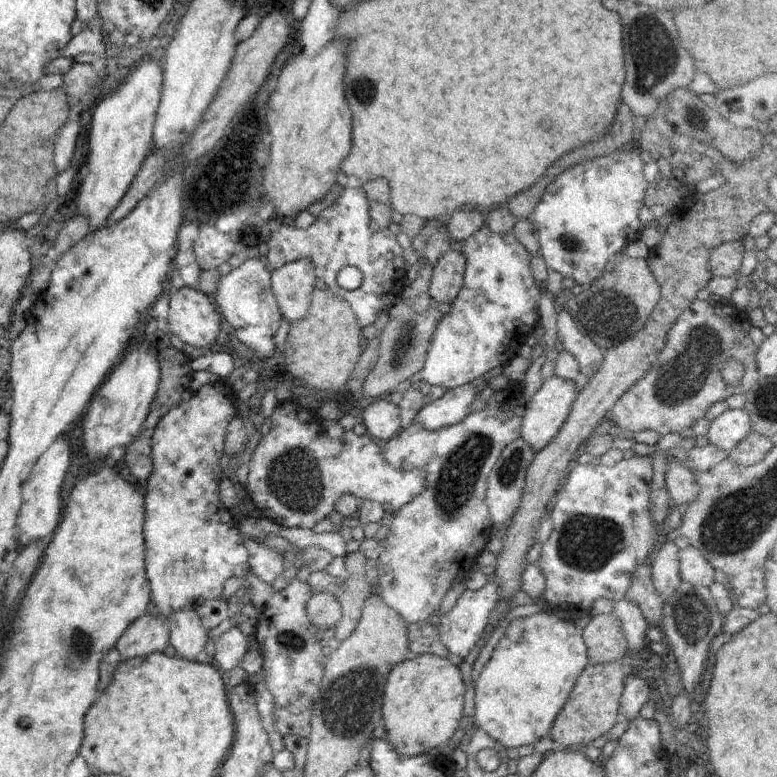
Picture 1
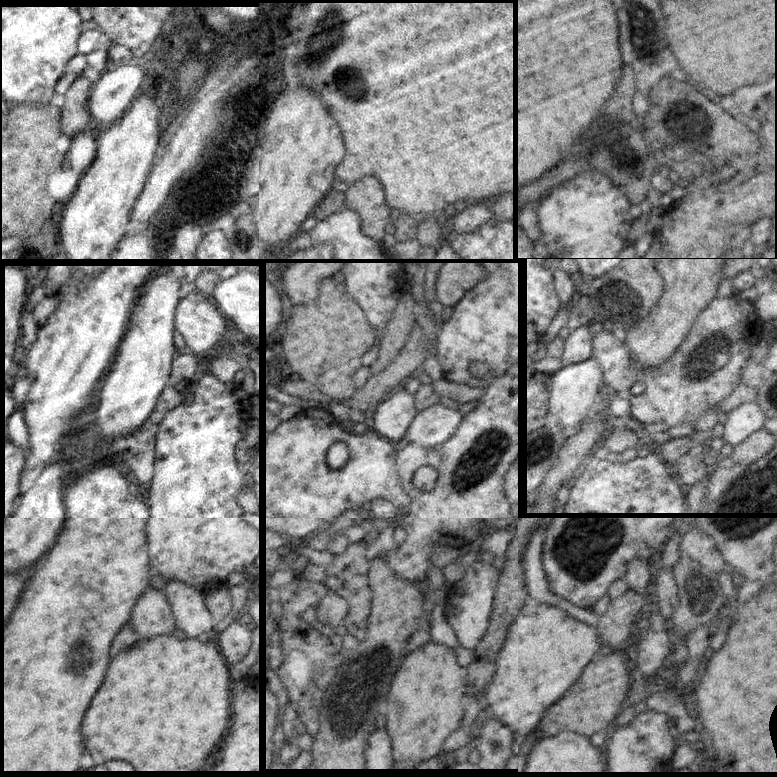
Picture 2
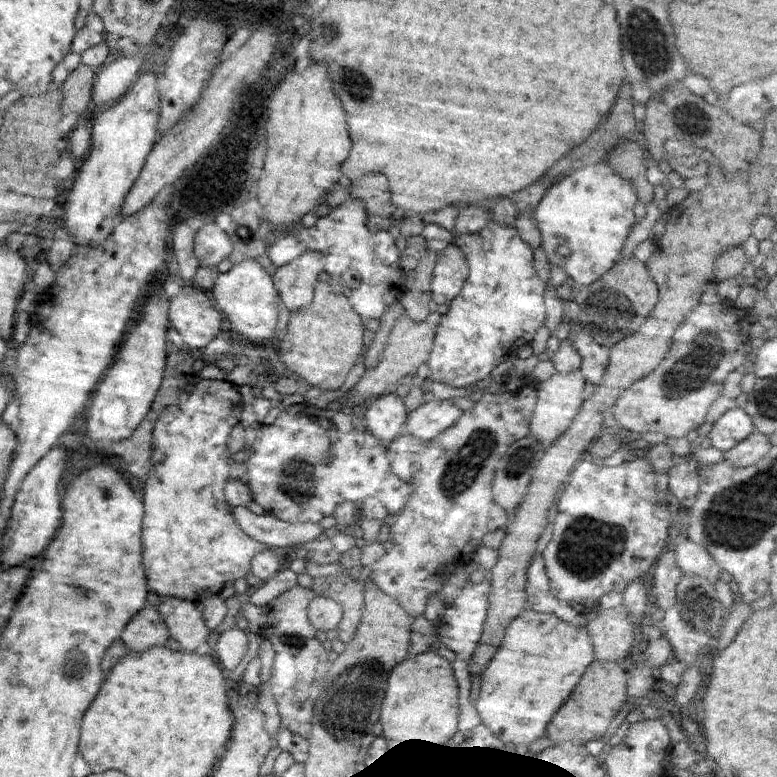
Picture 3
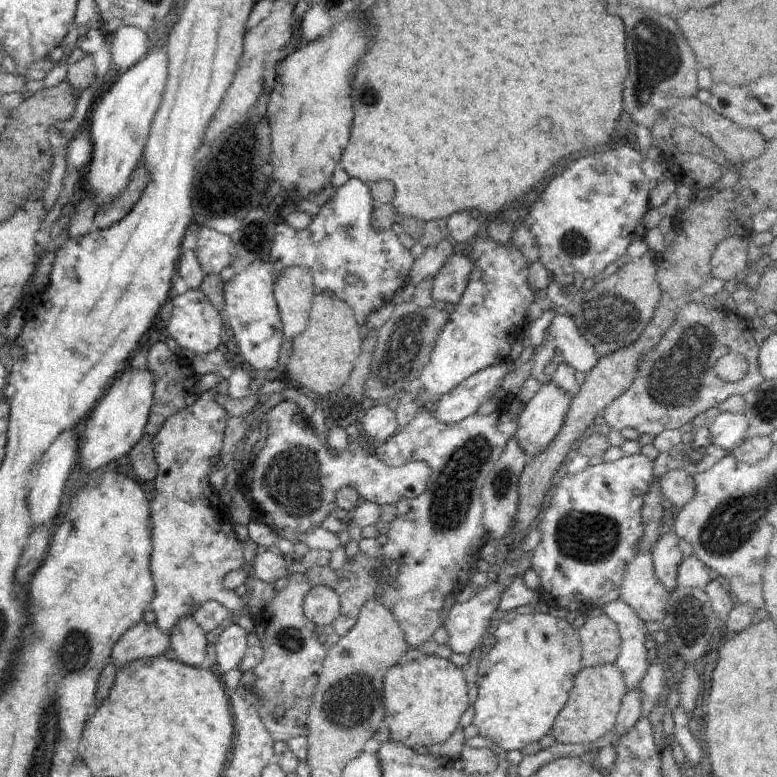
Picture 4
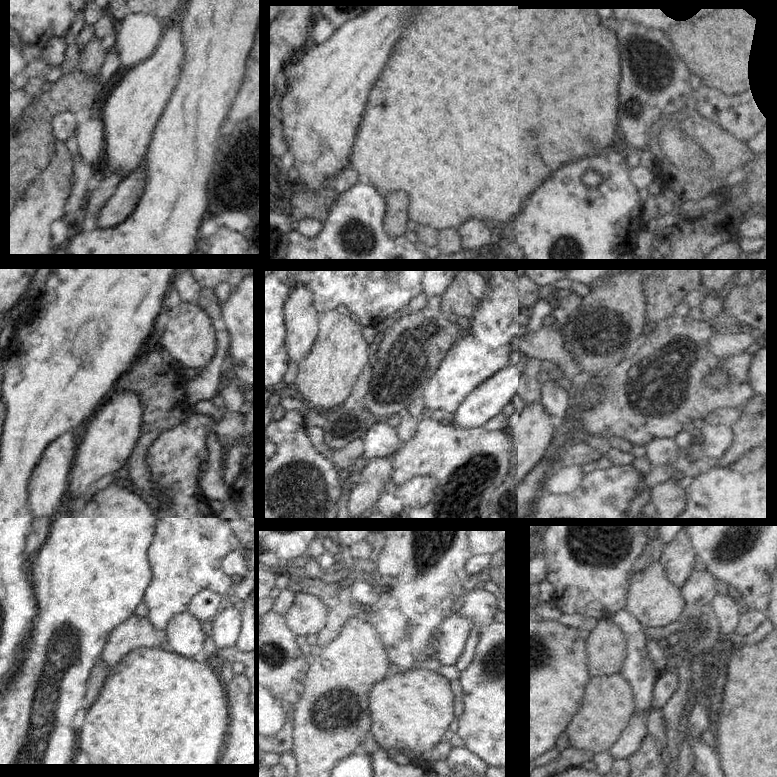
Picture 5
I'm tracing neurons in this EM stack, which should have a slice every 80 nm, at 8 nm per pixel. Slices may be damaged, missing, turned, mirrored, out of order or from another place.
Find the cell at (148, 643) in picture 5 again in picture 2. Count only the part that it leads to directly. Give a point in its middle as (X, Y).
(152, 617)

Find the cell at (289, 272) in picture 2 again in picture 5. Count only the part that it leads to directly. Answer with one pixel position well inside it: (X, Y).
(302, 315)

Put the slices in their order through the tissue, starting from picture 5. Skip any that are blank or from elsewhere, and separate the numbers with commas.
5, 4, 1, 3, 2

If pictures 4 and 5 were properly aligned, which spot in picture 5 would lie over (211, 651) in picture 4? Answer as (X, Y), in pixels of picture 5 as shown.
(206, 637)

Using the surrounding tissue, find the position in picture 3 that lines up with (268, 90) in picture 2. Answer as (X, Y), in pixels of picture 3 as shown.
(273, 88)

